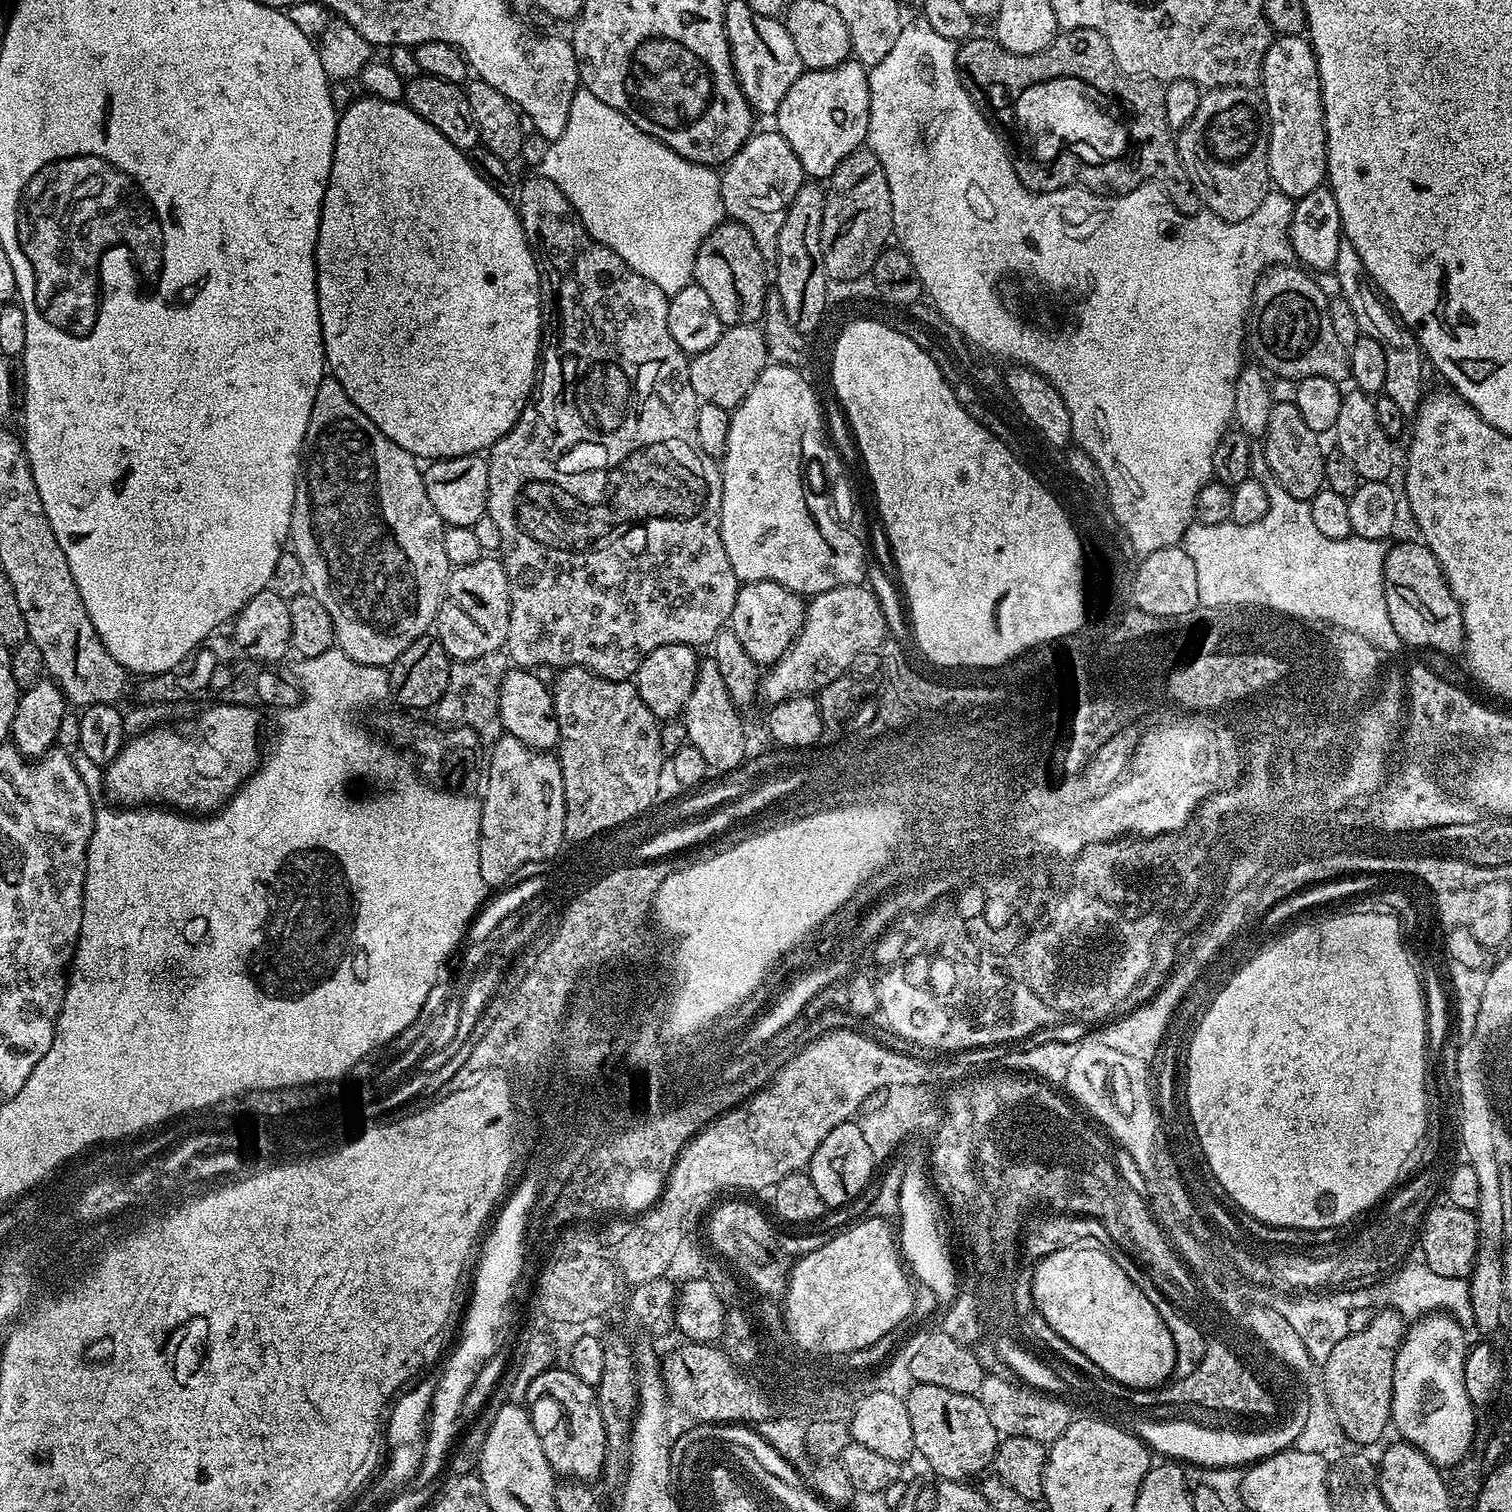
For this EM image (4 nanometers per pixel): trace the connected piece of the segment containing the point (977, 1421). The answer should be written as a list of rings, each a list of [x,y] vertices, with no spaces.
[[[913,1383],[911,1387],[906,1395],[906,1403],[910,1414],[910,1430],[914,1430],[914,1449],[937,1472],[935,1475],[942,1480],[968,1482],[973,1479],[971,1476],[979,1477],[985,1470],[991,1469],[1002,1437],[994,1422],[990,1422],[990,1414],[986,1414],[986,1406],[982,1406],[980,1399],[966,1394],[954,1394],[954,1390],[942,1390],[942,1386]]]

